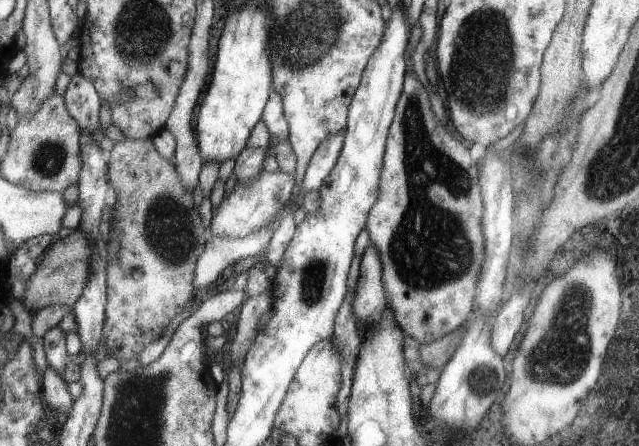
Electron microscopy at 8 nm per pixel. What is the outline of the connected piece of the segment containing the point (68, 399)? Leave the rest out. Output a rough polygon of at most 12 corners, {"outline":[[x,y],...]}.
{"outline":[[44,371],[44,399],[56,421],[65,421],[74,401],[64,376]]}

